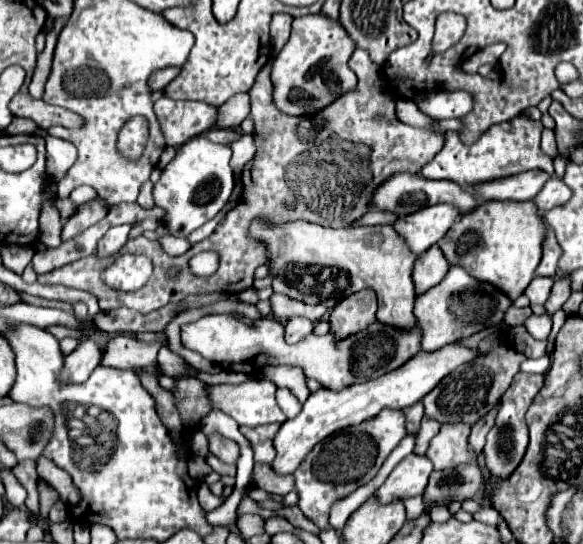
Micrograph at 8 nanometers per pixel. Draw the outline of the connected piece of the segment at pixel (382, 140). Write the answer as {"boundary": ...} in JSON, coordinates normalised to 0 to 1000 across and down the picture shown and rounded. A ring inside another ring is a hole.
{"boundary":[[[611,88],[607,99],[600,103],[597,110],[597,121],[600,129],[611,136],[614,143],[614,154],[611,162],[604,162],[600,169],[593,173],[583,173],[569,191],[563,191],[559,199],[552,199],[549,206],[542,210],[532,210],[532,213],[497,213],[497,210],[487,210],[473,199],[470,184],[467,184],[468,154],[463,145],[467,121],[467,108],[444,131],[436,162],[429,165],[429,191],[432,191],[432,202],[429,202],[429,213],[436,221],[436,265],[439,265],[439,287],[425,298],[425,309],[415,316],[415,335],[419,335],[419,357],[415,357],[415,368],[384,397],[384,404],[370,415],[370,426],[333,449],[319,467],[312,471],[288,471],[274,445],[268,441],[254,441],[247,434],[237,434],[230,441],[220,441],[209,460],[202,467],[233,467],[233,463],[244,463],[250,471],[261,474],[264,482],[264,504],[261,504],[261,515],[240,529],[240,537],[199,537],[192,529],[185,529],[175,515],[172,515],[172,500],[184,493],[194,480],[196,472],[168,474],[165,467],[151,471],[151,474],[141,474],[141,478],[130,478],[130,482],[120,482],[106,493],[96,493],[82,504],[72,504],[65,507],[65,518],[69,522],[110,522],[110,526],[120,526],[120,529],[134,529],[134,533],[148,533],[154,540],[161,540],[168,548],[168,559],[172,559],[172,570],[196,570],[196,566],[223,566],[223,570],[233,570],[240,577],[254,577],[268,566],[278,566],[281,559],[295,555],[295,551],[309,551],[309,544],[319,544],[322,537],[367,537],[367,533],[377,533],[377,537],[395,537],[395,540],[408,540],[422,529],[432,526],[432,511],[436,511],[436,496],[449,485],[456,485],[460,478],[460,452],[446,449],[443,441],[436,441],[425,423],[429,423],[429,412],[432,404],[439,401],[449,401],[456,404],[460,412],[491,412],[487,408],[487,397],[501,397],[508,404],[525,404],[525,408],[542,408],[549,415],[569,415],[569,419],[593,419],[600,415],[611,401],[617,401],[621,393],[631,390],[631,368],[635,368],[635,353],[642,353],[642,346],[648,346],[648,338],[655,338],[669,320],[676,316],[720,316],[720,309],[731,301],[731,294],[741,294],[762,268],[762,250],[765,243],[758,235],[707,235],[693,224],[683,221],[679,213],[679,176],[669,173],[662,165],[662,143],[659,143],[659,129],[642,118],[635,110],[635,99],[621,88]],[[487,371],[504,371],[508,382],[501,390],[487,386],[484,375]],[[346,460],[367,460],[377,467],[377,493],[367,507],[357,507],[357,511],[343,511],[343,507],[333,507],[322,493],[322,478],[326,471],[333,471],[336,463],[346,463]],[[305,489],[309,493],[309,504],[292,511],[288,507],[288,496]]]}

